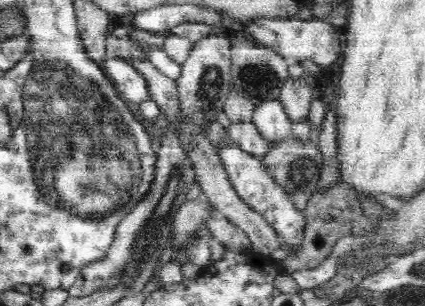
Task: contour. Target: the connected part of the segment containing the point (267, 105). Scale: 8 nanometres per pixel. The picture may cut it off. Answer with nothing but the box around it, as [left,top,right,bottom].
[251,99,294,143]

